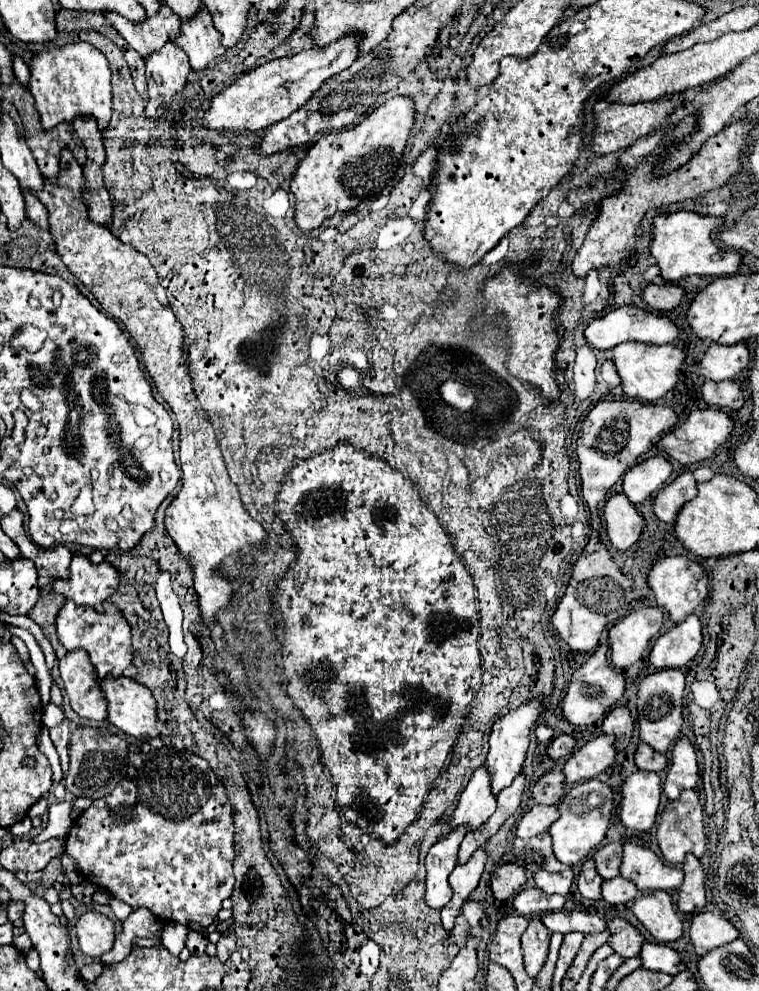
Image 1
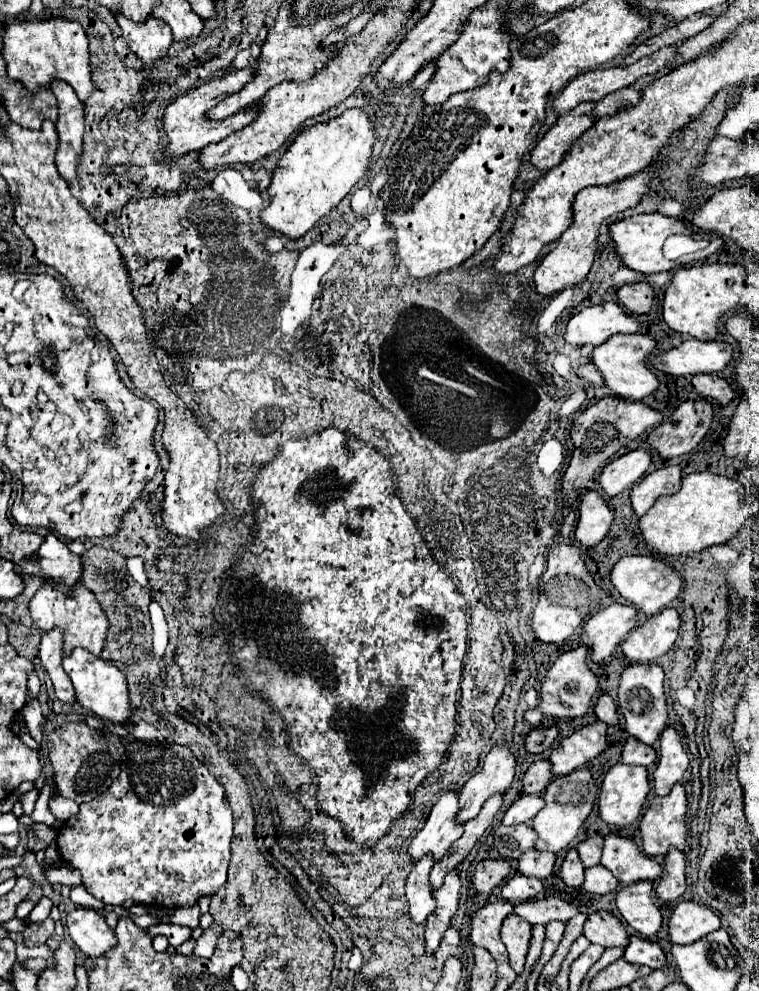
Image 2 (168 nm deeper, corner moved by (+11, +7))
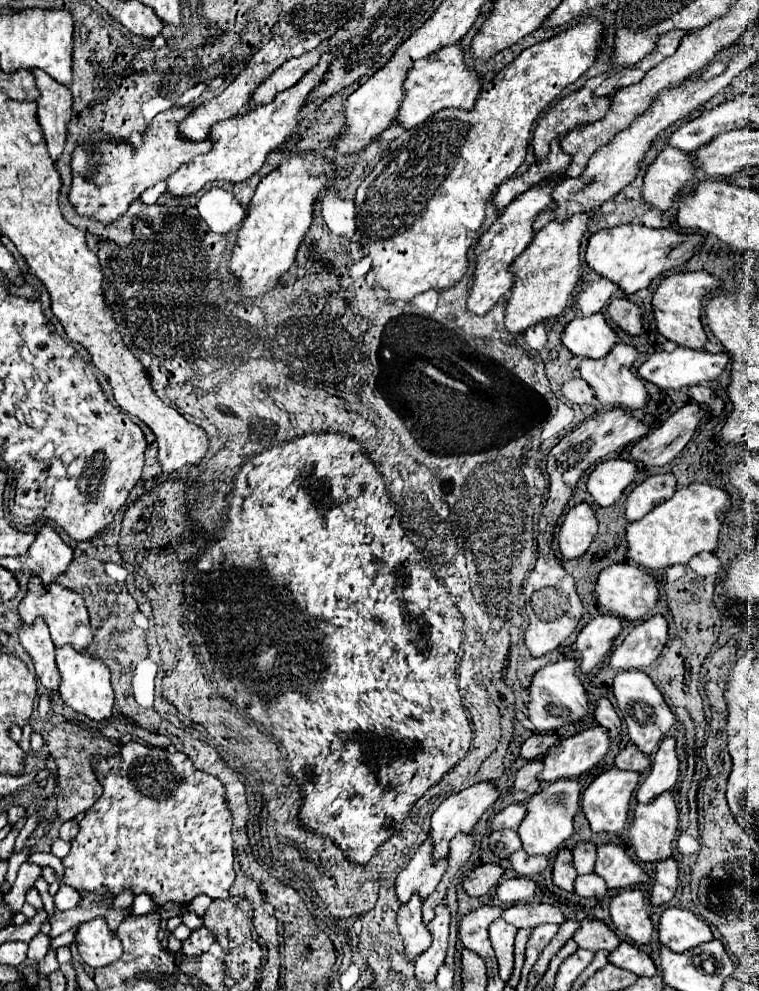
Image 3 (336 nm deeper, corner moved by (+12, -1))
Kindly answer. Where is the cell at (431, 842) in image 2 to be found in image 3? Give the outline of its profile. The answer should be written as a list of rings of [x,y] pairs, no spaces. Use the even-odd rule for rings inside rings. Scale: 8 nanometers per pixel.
[[[425,840],[419,852],[409,860],[405,870],[399,872],[395,880],[395,892],[401,904],[407,904],[413,894],[421,900],[429,898],[439,884],[443,872],[447,868],[447,858],[433,862],[431,860],[431,840]]]

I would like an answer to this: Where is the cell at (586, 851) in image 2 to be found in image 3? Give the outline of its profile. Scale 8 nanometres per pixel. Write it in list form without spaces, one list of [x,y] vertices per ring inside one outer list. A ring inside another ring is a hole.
[[[581,842],[573,848],[573,858],[575,858],[575,868],[577,874],[589,874],[593,872],[593,864],[595,864],[595,846],[589,842]]]

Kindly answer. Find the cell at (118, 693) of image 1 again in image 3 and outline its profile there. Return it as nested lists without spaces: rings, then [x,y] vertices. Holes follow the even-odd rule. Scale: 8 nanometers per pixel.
[[[63,646],[55,650],[57,668],[61,672],[61,684],[59,684],[59,696],[61,700],[73,708],[79,714],[85,714],[87,718],[95,722],[103,722],[111,716],[113,708],[113,688],[111,688],[111,672],[109,668],[95,656],[87,652],[77,652],[71,646]]]

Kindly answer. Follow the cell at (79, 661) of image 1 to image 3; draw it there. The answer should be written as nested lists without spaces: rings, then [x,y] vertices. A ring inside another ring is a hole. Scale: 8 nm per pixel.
[[[35,620],[33,624],[23,624],[17,630],[21,646],[29,652],[37,678],[47,690],[57,692],[59,688],[59,670],[55,664],[55,646],[49,636],[49,628],[45,620]]]

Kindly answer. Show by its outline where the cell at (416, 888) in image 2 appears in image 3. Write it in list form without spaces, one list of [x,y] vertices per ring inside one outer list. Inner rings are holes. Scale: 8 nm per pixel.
[[[415,894],[407,904],[397,912],[397,926],[405,946],[405,958],[415,960],[431,946],[431,934],[421,922],[421,900]]]

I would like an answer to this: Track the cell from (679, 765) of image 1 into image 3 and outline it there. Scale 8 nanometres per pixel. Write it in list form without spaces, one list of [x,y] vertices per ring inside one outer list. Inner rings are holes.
[[[665,738],[651,760],[647,778],[635,790],[637,802],[649,804],[661,792],[671,790],[677,778],[679,778],[679,758],[675,754],[675,738]]]

